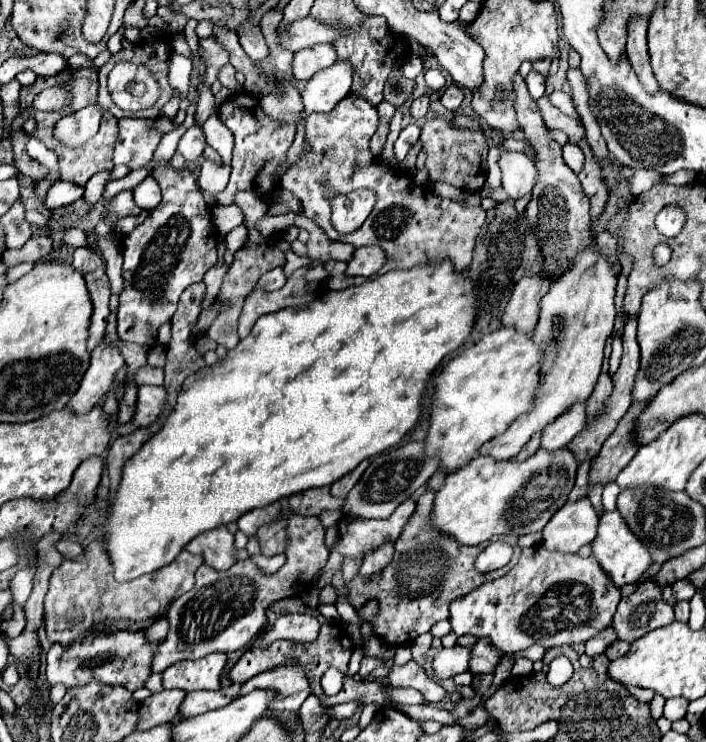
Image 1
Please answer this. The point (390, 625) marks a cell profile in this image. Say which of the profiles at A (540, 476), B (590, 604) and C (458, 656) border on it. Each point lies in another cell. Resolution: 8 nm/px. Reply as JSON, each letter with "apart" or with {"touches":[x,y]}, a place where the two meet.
{"A":{"touches":[447,533]},"B":{"touches":[483,584]},"C":"apart"}

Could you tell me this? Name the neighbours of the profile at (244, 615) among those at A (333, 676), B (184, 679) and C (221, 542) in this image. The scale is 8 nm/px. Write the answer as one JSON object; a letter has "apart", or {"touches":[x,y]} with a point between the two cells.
{"A":"apart","B":{"touches":[193,659]},"C":{"touches":[218,569]}}

